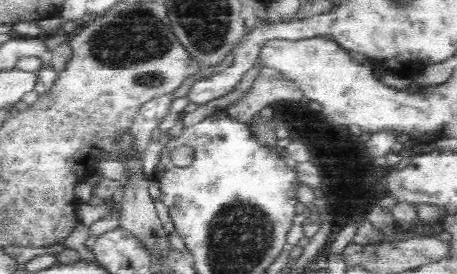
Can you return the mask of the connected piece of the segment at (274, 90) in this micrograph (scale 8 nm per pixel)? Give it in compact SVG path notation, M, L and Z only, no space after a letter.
M261 69L250 89L231 107L224 110L231 117L251 125L263 107L278 101L297 101L303 99L303 90L295 82L285 79L274 69Z

